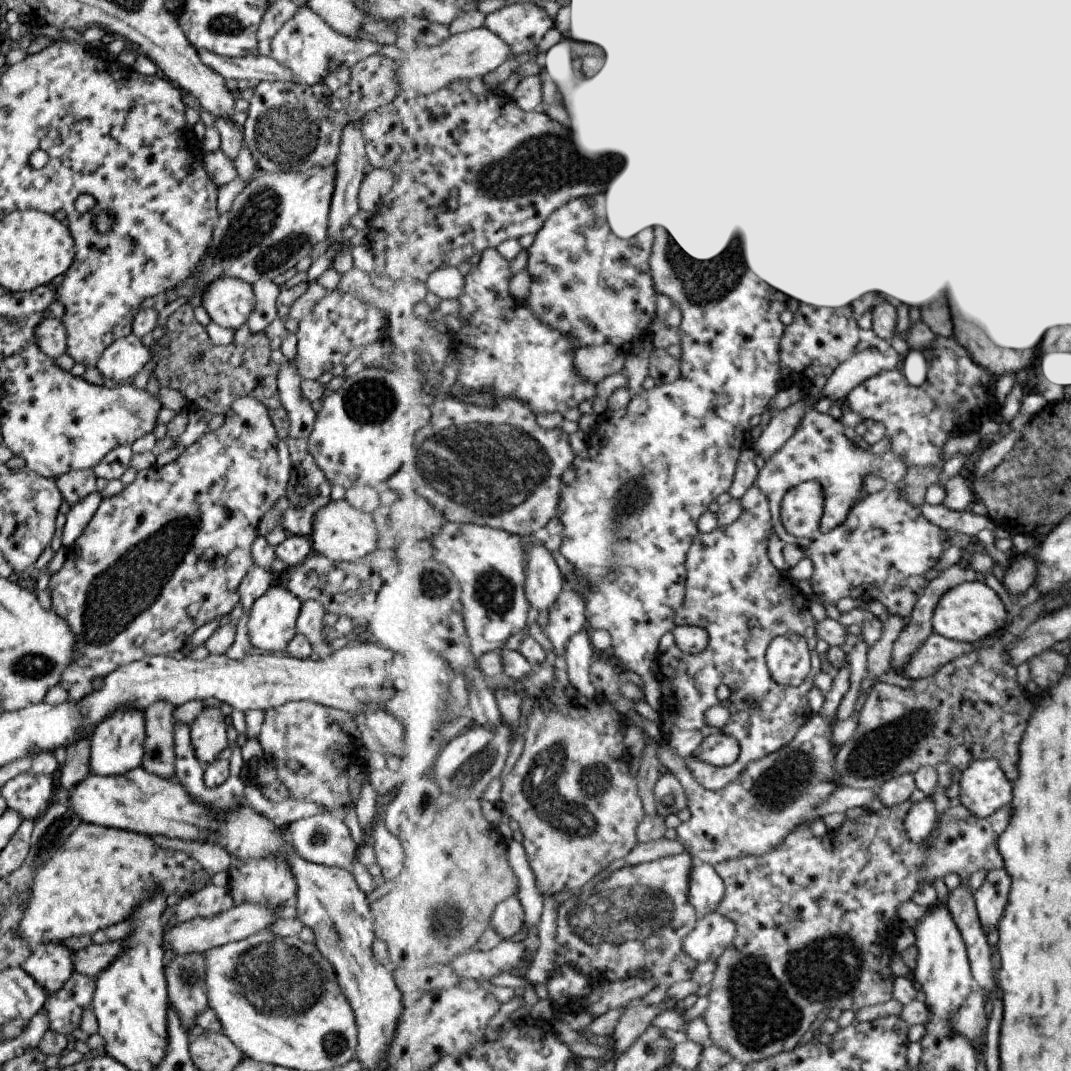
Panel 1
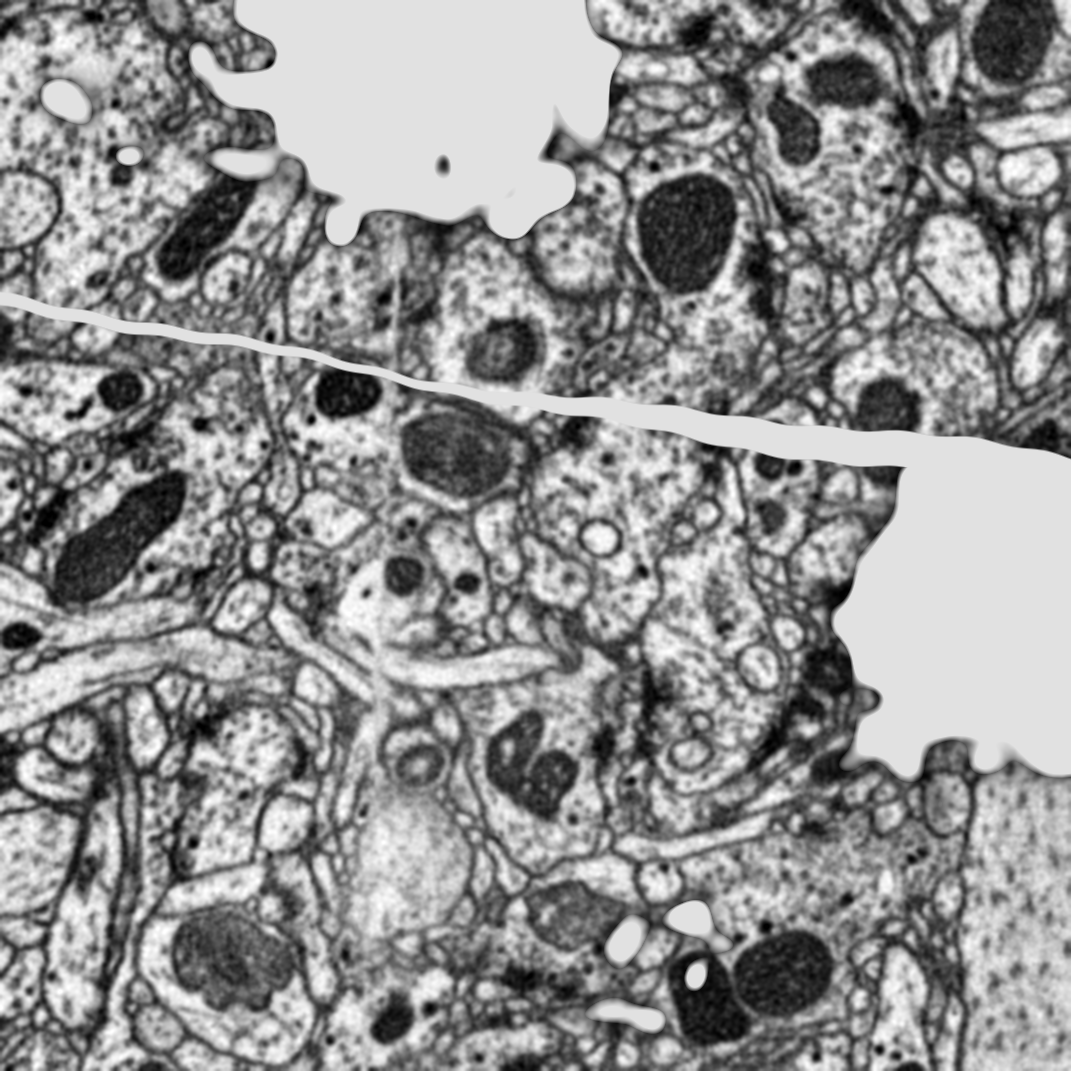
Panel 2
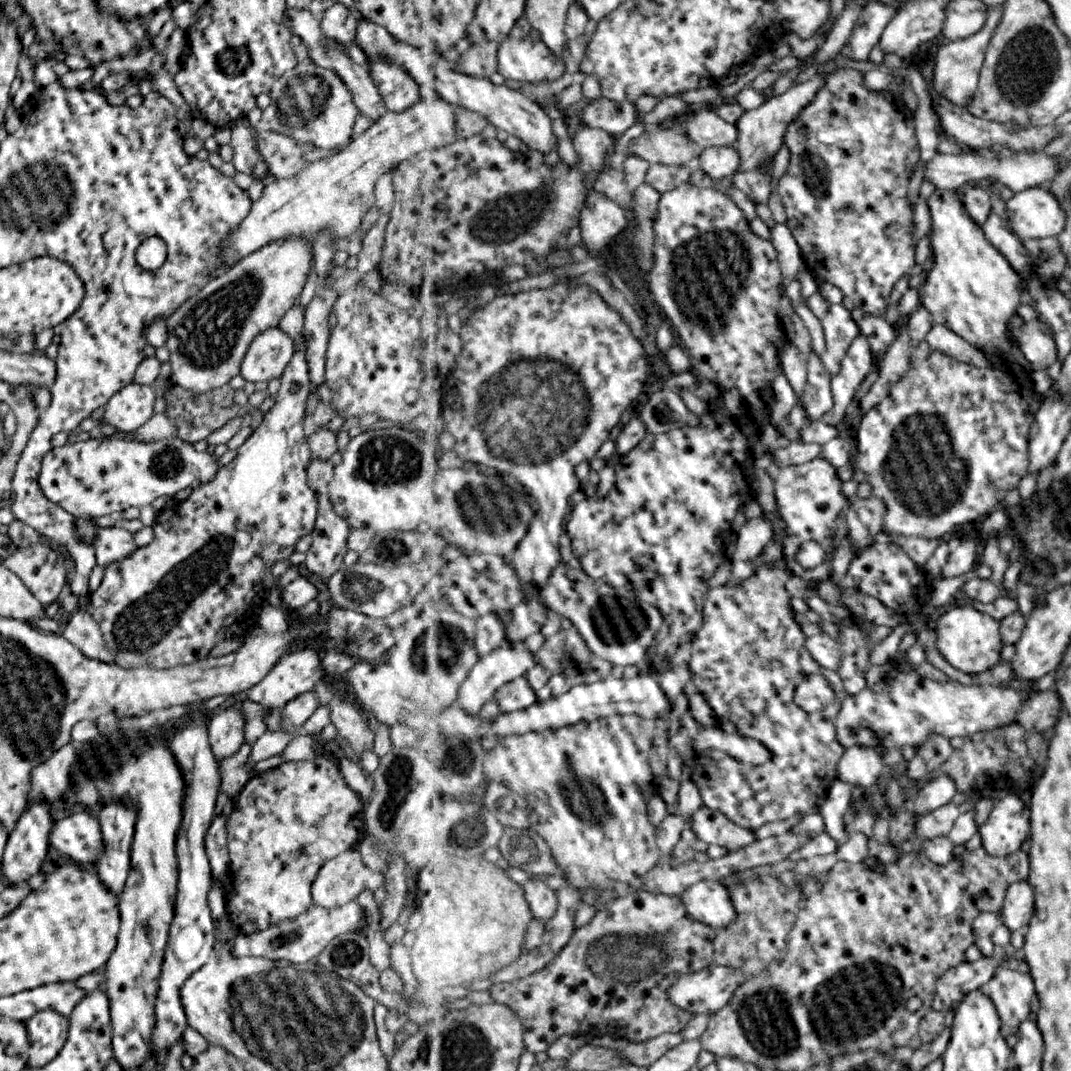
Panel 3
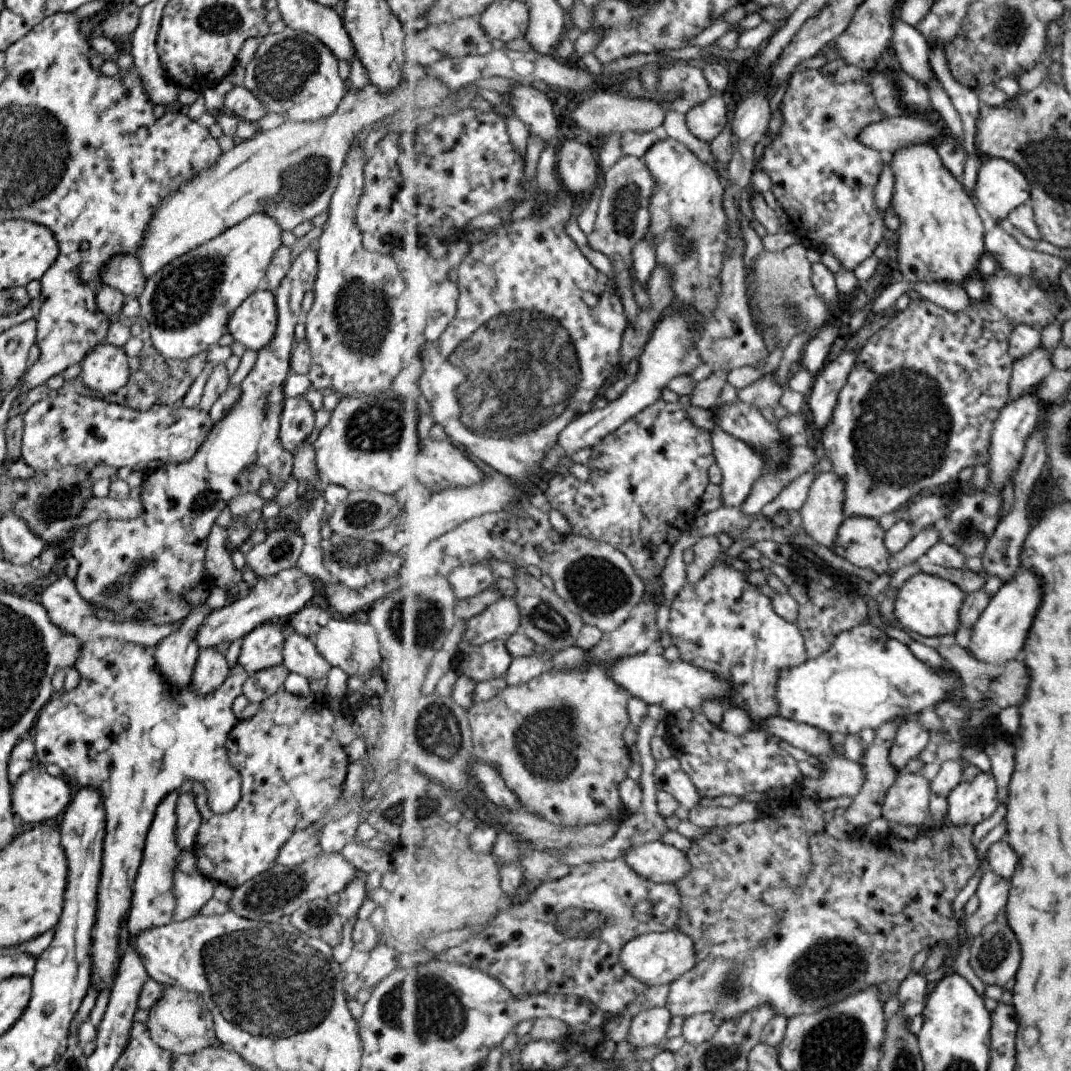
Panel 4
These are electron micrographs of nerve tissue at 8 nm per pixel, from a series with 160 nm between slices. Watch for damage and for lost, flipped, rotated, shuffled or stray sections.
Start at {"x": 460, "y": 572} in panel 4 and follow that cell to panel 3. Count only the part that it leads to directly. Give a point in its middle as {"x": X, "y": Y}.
{"x": 491, "y": 632}

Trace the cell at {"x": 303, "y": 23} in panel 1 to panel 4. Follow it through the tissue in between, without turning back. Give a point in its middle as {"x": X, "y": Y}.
{"x": 293, "y": 75}

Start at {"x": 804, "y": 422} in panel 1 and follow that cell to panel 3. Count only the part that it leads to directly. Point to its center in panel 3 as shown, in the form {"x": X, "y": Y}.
{"x": 811, "y": 498}

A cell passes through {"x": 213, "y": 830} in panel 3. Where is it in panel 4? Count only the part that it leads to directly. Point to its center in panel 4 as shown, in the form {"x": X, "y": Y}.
{"x": 188, "y": 822}

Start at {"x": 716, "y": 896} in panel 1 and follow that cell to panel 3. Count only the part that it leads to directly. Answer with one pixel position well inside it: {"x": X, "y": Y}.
{"x": 711, "y": 902}

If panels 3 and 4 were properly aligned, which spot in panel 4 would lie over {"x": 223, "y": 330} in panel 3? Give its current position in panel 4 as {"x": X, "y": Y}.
{"x": 204, "y": 290}

